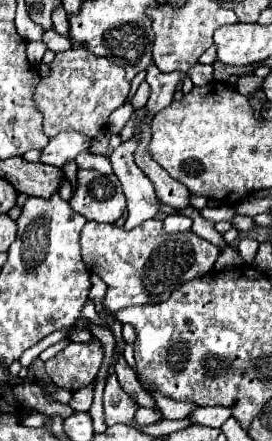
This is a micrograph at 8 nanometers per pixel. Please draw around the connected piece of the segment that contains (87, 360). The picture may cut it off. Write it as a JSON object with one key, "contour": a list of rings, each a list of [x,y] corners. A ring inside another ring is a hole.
{"contour":[[[95,338],[85,344],[69,342],[59,354],[45,362],[45,372],[55,386],[75,392],[97,378],[103,354],[103,344]]]}

